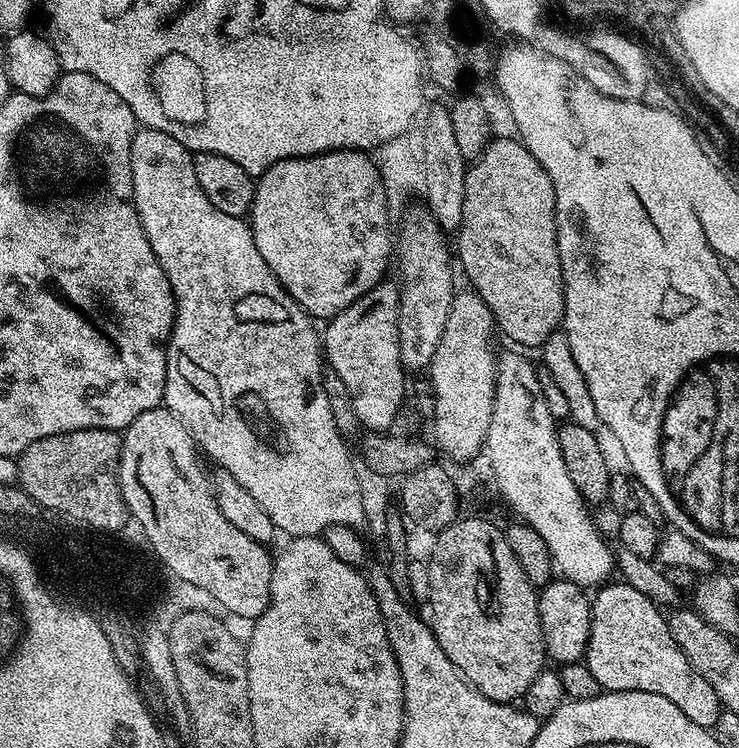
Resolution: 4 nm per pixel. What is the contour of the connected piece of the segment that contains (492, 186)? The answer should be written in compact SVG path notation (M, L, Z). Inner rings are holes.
M494 138L488 149L467 165L465 174L465 202L462 220L454 240L458 264L468 275L471 291L477 292L486 302L497 329L505 332L521 349L539 349L561 327L564 318L564 279L558 258L556 233L556 199L550 174L542 170L538 158L526 150L519 139Z

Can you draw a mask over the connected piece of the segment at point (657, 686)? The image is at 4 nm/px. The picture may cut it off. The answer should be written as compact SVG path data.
M608 582L591 597L592 625L590 626L590 642L584 655L590 674L598 678L601 689L605 692L647 692L666 698L666 702L674 702L682 714L698 726L709 730L715 729L722 711L718 694L714 694L714 686L690 666L686 654L674 642L670 634L670 626L665 613L651 600L642 594L642 590L634 590L634 586L617 582Z

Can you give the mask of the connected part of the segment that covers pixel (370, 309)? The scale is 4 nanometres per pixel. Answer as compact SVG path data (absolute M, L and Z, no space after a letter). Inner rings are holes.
M381 282L362 298L358 298L346 310L342 310L339 316L331 317L328 329L322 332L322 356L330 363L330 371L342 378L343 385L349 388L350 400L357 418L363 427L368 430L388 430L396 420L396 404L404 400L406 384L404 388L404 376L406 369L402 358L398 355L396 346L396 314L398 311L398 288L395 283Z

